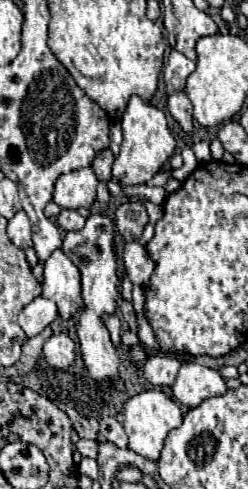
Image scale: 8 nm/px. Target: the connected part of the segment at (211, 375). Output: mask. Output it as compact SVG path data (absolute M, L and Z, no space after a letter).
M195 363L181 365L175 385L171 389L173 389L173 397L189 409L201 405L209 397L223 395L227 391L225 381L215 369L201 367Z

